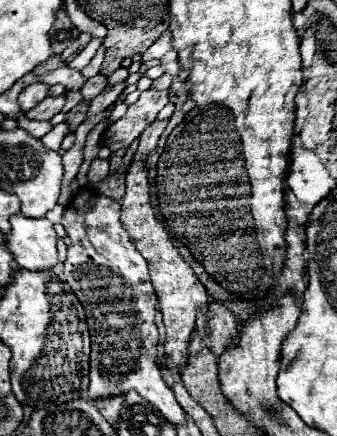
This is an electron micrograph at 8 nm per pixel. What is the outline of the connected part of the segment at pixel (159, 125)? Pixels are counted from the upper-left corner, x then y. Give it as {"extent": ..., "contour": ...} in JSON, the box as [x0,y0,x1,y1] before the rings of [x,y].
{"extent":[135,121,167,159],"contour":[[[153,121],[141,133],[141,137],[139,137],[139,151],[135,153],[137,159],[141,159],[141,157],[145,159],[151,153],[151,149],[155,149],[155,145],[157,145],[157,141],[159,141],[159,137],[161,137],[161,133],[163,133],[165,127],[167,127],[167,121]]]}

